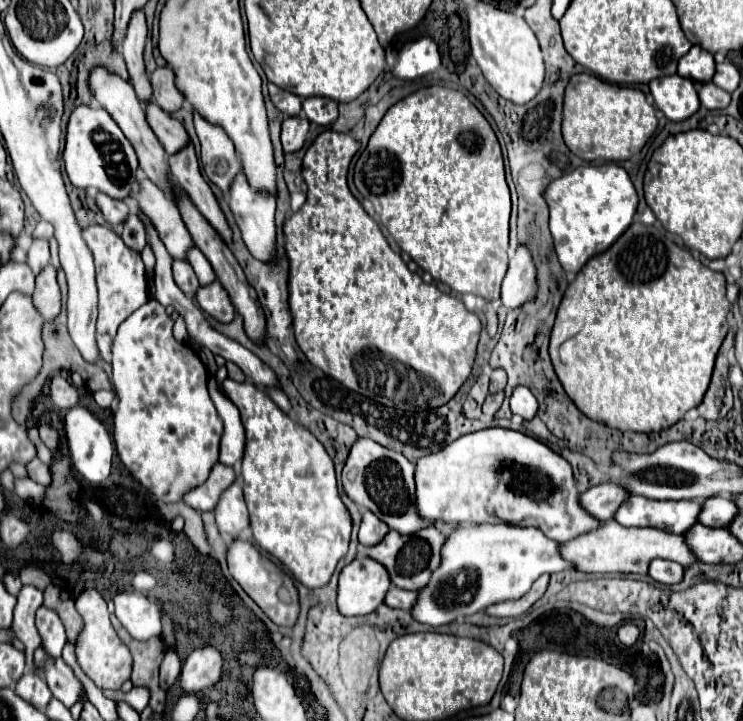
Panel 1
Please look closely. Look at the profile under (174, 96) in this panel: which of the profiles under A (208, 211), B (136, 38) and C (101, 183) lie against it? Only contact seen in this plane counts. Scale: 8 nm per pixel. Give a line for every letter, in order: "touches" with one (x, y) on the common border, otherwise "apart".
A: apart
B: touches (150, 87)
C: apart

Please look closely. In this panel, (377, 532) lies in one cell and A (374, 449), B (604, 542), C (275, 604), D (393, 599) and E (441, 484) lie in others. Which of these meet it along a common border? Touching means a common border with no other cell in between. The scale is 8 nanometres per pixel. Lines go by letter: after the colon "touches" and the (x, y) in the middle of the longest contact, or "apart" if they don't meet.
A: touches (380, 519)
B: apart
C: apart
D: apart
E: apart

